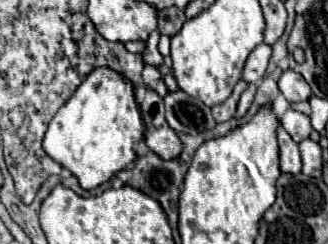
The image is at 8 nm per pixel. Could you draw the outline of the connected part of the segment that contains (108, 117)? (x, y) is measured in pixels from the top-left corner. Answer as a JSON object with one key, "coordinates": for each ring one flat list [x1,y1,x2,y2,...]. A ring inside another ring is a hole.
{"coordinates":[[101,66,101,68,95,68,81,82,81,86,73,92,73,96,53,116,53,120,49,122,49,128,45,132,45,138,43,138,43,148,55,162,59,162,63,168,71,170,73,176,77,176,81,188,93,190,99,184,111,180,117,172,125,170,131,162,135,162,135,158,137,158,135,146,141,140,145,140,145,120,141,118,141,112,137,108,133,84,123,74,117,74,113,68]]}

